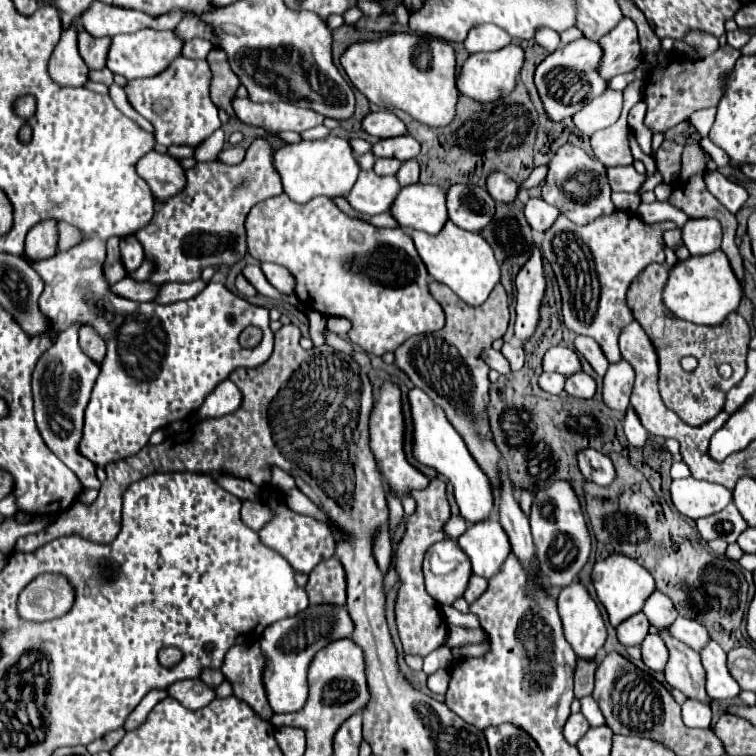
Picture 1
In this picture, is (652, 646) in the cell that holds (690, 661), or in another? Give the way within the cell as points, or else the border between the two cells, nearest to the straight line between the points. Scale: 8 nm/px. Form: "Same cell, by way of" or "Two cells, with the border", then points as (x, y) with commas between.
Two cells, with the border (658, 634), (660, 635), (660, 638), (662, 638), (664, 644), (667, 646), (668, 649), (668, 662), (666, 662), (666, 667), (664, 668), (663, 672)

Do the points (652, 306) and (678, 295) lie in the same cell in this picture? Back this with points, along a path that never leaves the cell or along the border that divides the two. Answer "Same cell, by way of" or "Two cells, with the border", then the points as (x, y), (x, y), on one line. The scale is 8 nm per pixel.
Two cells, with the border (669, 269), (668, 281), (662, 292), (662, 302), (676, 318), (702, 326), (717, 326), (732, 312), (736, 311)

